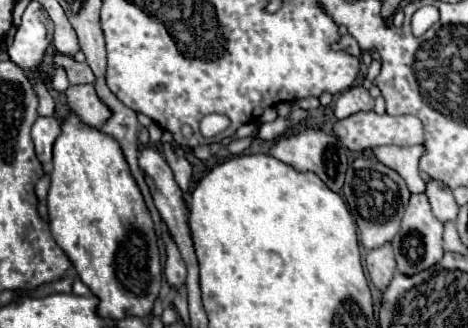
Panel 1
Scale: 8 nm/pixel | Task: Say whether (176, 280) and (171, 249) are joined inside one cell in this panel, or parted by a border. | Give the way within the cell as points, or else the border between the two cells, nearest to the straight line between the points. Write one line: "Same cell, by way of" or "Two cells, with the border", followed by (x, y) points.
Same cell, by way of (174, 278)

